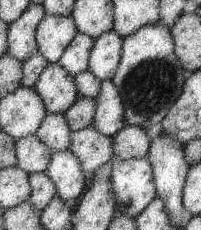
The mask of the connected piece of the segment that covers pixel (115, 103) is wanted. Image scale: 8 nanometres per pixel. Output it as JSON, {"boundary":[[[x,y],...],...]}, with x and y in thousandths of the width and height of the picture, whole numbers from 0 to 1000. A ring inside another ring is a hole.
{"boundary":[[[567,348],[507,357],[502,409],[478,439],[483,496],[468,548],[532,591],[572,591],[632,543],[632,526],[622,522],[612,422]]]}

